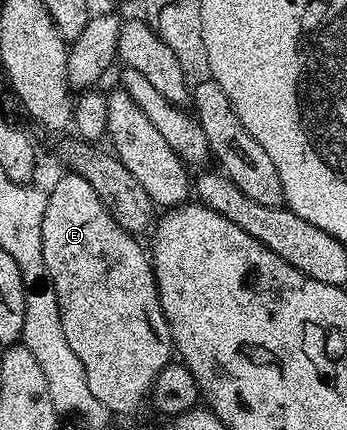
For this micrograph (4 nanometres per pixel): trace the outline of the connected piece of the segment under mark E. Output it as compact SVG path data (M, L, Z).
M72 170L66 173L66 176L61 176L54 182L53 188L48 189L47 211L43 214L43 262L49 275L49 282L55 290L55 298L59 298L63 334L67 338L67 346L71 346L71 350L75 350L75 355L79 357L79 362L83 362L83 371L87 374L87 386L91 389L91 394L95 394L95 398L99 398L99 402L107 406L110 414L133 412L144 400L147 400L152 393L153 383L157 381L157 375L171 363L175 356L169 323L163 314L163 306L159 302L159 290L155 282L151 256L146 249L145 252L141 249L141 244L137 241L140 239L134 233L123 230L123 226L119 226L119 222L111 218L107 206L103 206L99 194L95 194L95 189L91 186L91 182L87 182L87 178L77 175Z

